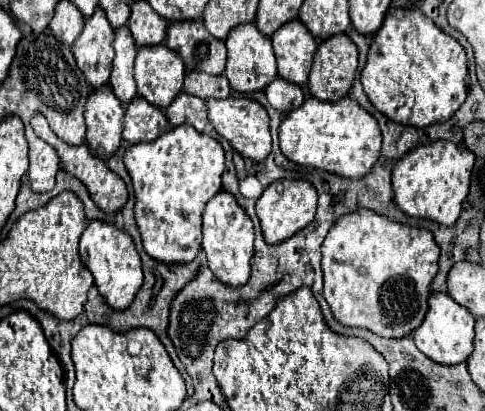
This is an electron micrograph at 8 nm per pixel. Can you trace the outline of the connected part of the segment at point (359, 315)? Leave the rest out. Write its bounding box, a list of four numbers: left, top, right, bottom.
[321,210,439,338]

